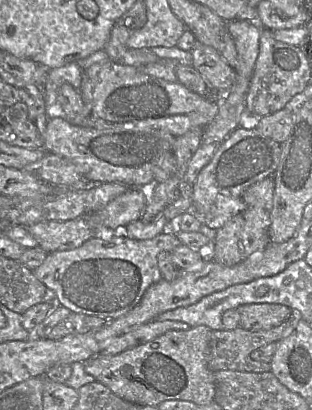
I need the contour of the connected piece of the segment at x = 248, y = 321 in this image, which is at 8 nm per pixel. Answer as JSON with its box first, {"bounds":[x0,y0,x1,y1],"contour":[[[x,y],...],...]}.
{"bounds":[236,303,292,331],"contour":[[[253,303],[236,308],[239,326],[250,331],[268,330],[292,316],[292,310],[283,304]]]}

